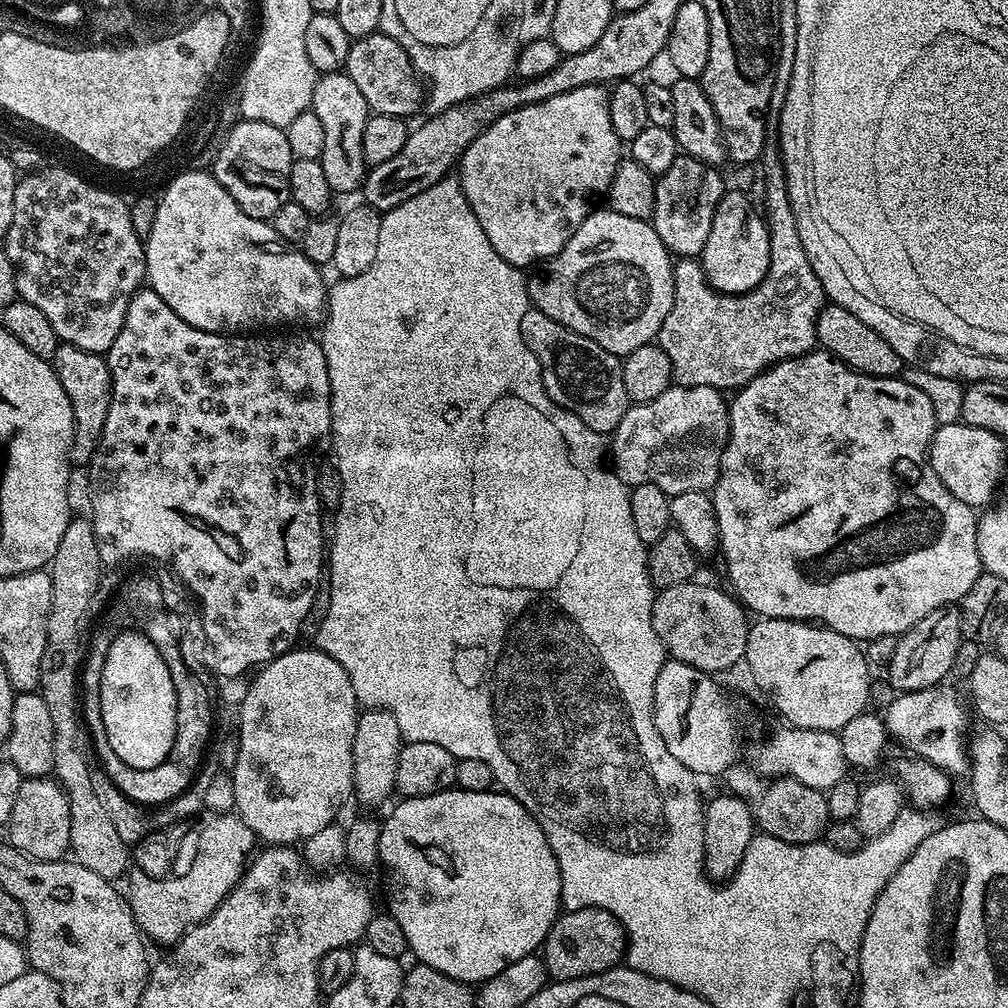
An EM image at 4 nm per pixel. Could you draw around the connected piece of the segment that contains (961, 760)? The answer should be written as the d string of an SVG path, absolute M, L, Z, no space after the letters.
M937 686L913 692L902 692L883 713L884 729L889 737L905 748L905 753L915 754L919 759L929 760L953 778L967 773L970 768L970 748L966 743L968 712L960 696L952 688Z

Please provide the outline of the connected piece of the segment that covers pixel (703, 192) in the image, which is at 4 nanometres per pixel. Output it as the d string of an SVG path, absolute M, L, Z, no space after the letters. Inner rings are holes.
M696 154L677 156L674 166L656 180L654 208L650 219L653 230L672 254L700 254L710 238L718 202L726 191L724 180ZM680 252L680 253L676 253Z

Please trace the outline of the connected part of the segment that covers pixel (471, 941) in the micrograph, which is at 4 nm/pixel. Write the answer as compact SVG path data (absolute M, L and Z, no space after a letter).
M451 787L447 792L439 792L438 794L430 794L429 796L410 796L399 801L401 804L389 814L388 817L383 817L380 826L380 859L379 863L384 864L384 876L388 879L388 905L386 911L388 915L392 916L398 922L398 926L402 926L402 934L406 934L406 942L408 943L408 952L411 955L416 955L415 959L421 964L430 966L434 970L438 970L442 974L446 974L450 978L460 980L462 983L469 986L479 986L484 981L494 978L494 974L502 974L502 970L506 970L506 966L514 966L514 962L518 962L522 958L533 955L543 945L547 935L550 934L551 928L554 926L557 917L562 912L562 905L560 903L560 895L562 894L562 878L558 870L558 858L554 854L554 850L550 850L550 842L546 838L546 834L542 830L542 826L538 826L538 822L526 810L526 806L522 806L515 800L514 797L509 796L503 790L489 790L487 792L467 792L458 787Z

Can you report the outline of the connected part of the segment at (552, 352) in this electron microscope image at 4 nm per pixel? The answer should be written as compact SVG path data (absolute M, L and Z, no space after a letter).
M529 307L528 312L522 314L522 338L526 346L530 346L530 350L538 358L542 370L542 382L548 397L558 406L582 418L582 422L586 422L586 426L590 426L595 432L601 434L615 432L618 422L622 422L622 414L626 414L630 406L626 394L626 382L622 382L624 365L621 357L610 354L605 348L598 346L598 342L546 318L546 314L542 314L534 307Z

